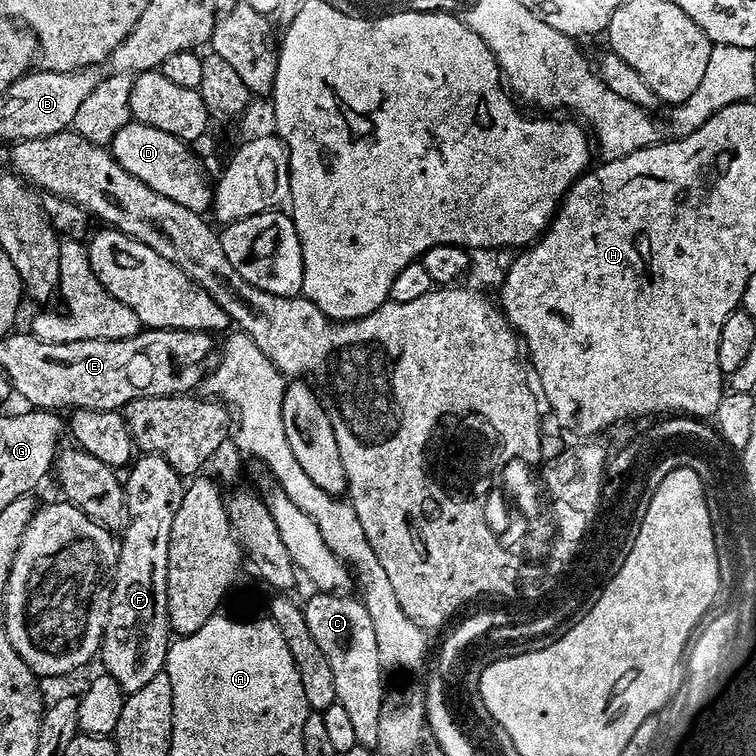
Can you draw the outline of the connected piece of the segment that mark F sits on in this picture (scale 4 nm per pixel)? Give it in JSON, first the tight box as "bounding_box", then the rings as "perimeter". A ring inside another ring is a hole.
{"bounding_box":[98,453,185,694],"perimeter":[[[145,453],[137,457],[133,464],[129,467],[128,476],[124,478],[124,497],[126,498],[128,523],[124,526],[120,541],[118,544],[117,561],[115,568],[115,582],[112,583],[111,592],[111,608],[110,614],[107,615],[107,624],[104,627],[103,642],[100,644],[100,651],[98,653],[99,659],[105,666],[103,668],[107,675],[110,675],[118,682],[121,689],[126,694],[134,693],[138,689],[146,686],[154,678],[155,674],[163,671],[167,665],[168,646],[172,641],[172,631],[169,626],[168,616],[168,568],[169,568],[169,544],[170,544],[170,531],[174,524],[174,514],[178,512],[178,507],[181,506],[182,498],[184,497],[185,485],[181,476],[167,463],[165,457],[161,454]]]}

